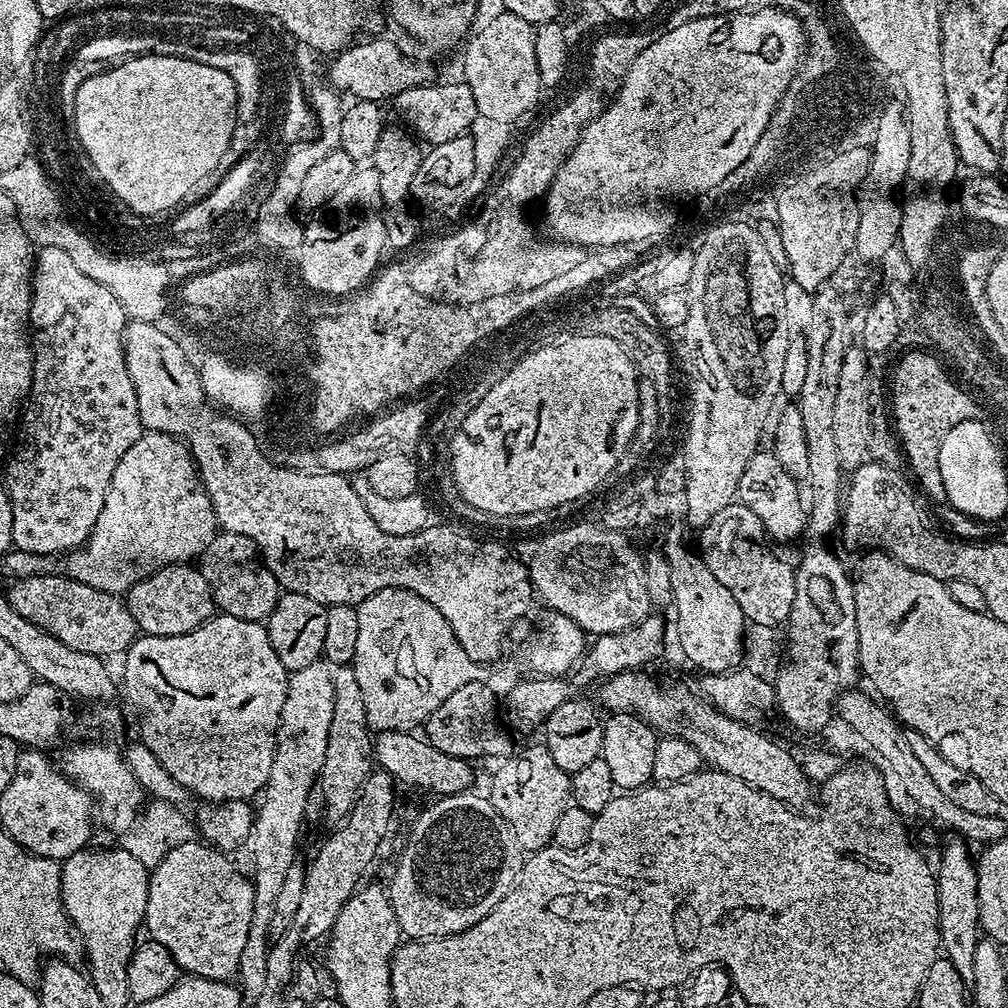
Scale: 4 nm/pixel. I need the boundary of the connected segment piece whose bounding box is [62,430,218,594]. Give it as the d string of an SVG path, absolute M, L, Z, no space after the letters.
M141 431L138 442L118 458L110 486L104 495L102 514L94 522L88 540L81 547L63 557L62 572L70 579L86 583L98 590L124 594L129 588L152 572L168 564L195 561L210 546L218 531L214 506L196 473L196 463L188 453L187 446L176 436L161 432Z

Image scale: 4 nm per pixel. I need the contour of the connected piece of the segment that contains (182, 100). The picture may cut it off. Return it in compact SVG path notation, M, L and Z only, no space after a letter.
M151 54L133 56L109 67L107 70L97 71L95 76L88 76L80 86L78 86L76 98L76 126L78 138L81 139L82 146L94 162L98 174L102 174L104 187L115 199L124 203L132 212L136 212L140 218L156 218L159 212L168 212L171 208L176 208L180 203L187 201L191 194L191 188L200 179L206 179L218 160L226 151L226 146L231 143L231 131L234 130L236 118L236 91L234 82L230 74L222 74L222 70L214 70L214 66L202 66L202 62L190 62L186 58L177 56L153 56Z

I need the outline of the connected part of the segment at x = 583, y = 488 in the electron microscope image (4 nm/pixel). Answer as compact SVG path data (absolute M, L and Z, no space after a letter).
M580 335L564 342L548 345L524 356L516 365L481 398L461 422L460 436L454 442L454 472L450 476L454 488L471 506L485 512L491 518L532 514L534 510L550 510L551 507L570 506L575 500L588 496L608 475L615 473L619 460L630 446L639 426L639 392L637 366L622 346L610 337Z

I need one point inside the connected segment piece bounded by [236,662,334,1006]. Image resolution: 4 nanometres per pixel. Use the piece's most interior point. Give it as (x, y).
(304, 726)

